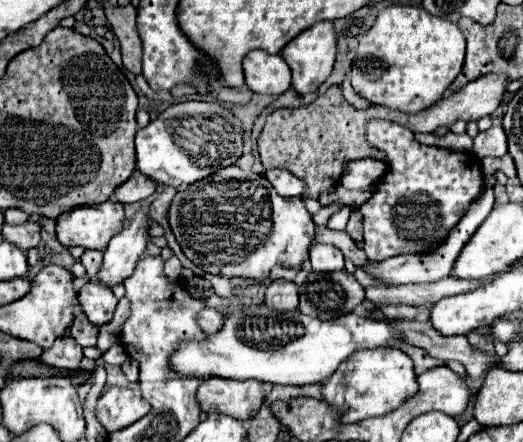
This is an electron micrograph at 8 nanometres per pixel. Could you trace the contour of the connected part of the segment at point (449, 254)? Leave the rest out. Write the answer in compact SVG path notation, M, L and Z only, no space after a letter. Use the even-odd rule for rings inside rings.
M484 188L482 204L472 204L470 212L466 212L466 216L460 220L460 224L456 224L456 228L452 230L452 236L448 236L448 240L440 246L440 252L436 252L436 256L408 254L408 256L394 256L394 258L382 260L382 262L370 262L368 260L362 266L362 270L366 274L370 274L374 280L386 282L386 284L414 284L414 282L436 282L436 280L442 280L442 278L450 276L450 272L454 268L454 262L458 260L462 248L472 238L472 234L478 230L478 226L486 220L486 216L490 214L492 208L494 208L494 192L492 192L492 188Z

